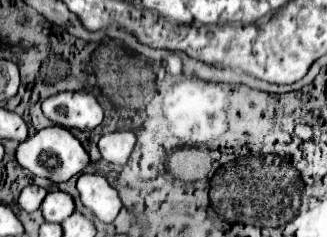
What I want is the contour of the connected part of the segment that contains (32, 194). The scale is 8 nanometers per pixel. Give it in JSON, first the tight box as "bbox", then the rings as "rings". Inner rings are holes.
{"bbox":[18,186,48,212],"rings":[[[26,186],[26,188],[22,190],[22,194],[20,194],[20,200],[18,200],[18,202],[20,202],[20,208],[26,210],[26,212],[38,210],[46,194],[48,194],[48,192],[46,192],[44,188],[40,188],[40,186]]]}

